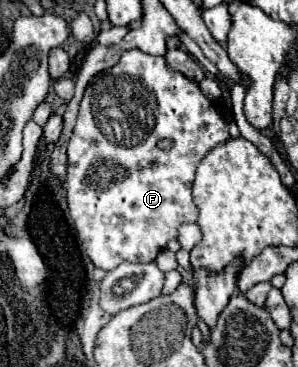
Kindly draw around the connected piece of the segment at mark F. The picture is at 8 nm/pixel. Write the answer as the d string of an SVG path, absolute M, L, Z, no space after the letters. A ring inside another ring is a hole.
M127 50L115 66L95 74L79 104L77 124L67 146L69 166L65 178L67 204L75 221L75 232L93 264L111 270L123 260L151 262L171 238L177 238L177 228L181 224L197 222L199 208L195 208L191 196L197 166L213 146L227 138L225 120L201 94L197 82L169 70L163 56ZM161 138L171 138L173 148L159 150L157 140Z

